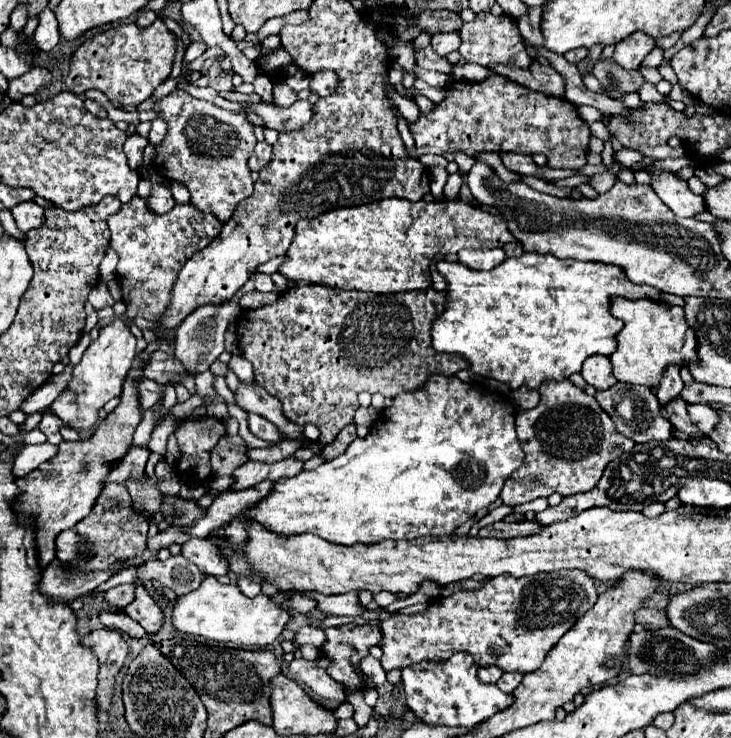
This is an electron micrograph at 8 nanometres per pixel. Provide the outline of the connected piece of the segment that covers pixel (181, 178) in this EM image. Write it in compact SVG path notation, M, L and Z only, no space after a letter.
M182 89L158 99L152 111L168 125L164 141L156 147L154 171L168 181L186 185L190 191L190 205L204 213L212 213L226 223L236 205L252 193L248 159L258 141L248 115L226 111L210 101L196 99Z

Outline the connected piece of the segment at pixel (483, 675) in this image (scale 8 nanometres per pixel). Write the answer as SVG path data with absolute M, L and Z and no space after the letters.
M484 667L484 669L478 669L478 679L482 683L496 683L500 679L502 671L498 667Z

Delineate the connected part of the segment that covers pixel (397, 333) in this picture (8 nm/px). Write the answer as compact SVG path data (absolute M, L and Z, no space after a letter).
M304 285L288 289L272 305L244 309L236 319L236 339L242 355L254 365L258 385L282 401L284 415L298 425L316 425L320 443L328 445L342 427L354 421L354 411L360 407L360 391L394 399L398 393L420 389L432 373L452 377L468 369L464 357L440 355L432 347L430 323L444 311L444 303L446 295L434 289L374 295L362 291L336 291L326 285Z

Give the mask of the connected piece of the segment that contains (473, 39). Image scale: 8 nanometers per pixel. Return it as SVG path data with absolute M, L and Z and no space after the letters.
M490 11L480 13L472 23L464 23L460 29L460 37L462 37L462 45L460 45L460 55L470 61L470 63L478 63L478 65L494 65L494 63L502 63L502 65L518 65L518 67L530 67L536 59L532 55L528 55L522 35L518 33L518 21L508 17L508 15L500 15L494 17Z

